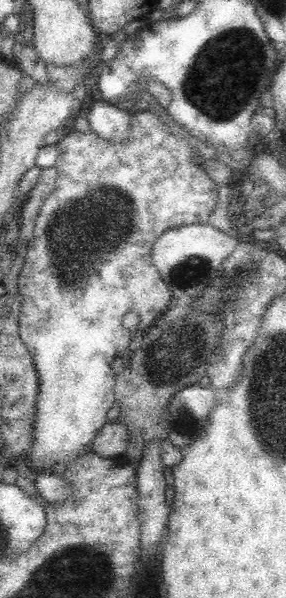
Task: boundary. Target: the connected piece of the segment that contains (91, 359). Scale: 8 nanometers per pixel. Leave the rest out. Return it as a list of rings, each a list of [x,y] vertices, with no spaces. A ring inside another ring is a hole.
[[[142,111],[131,117],[131,136],[128,141],[108,141],[96,135],[92,131],[81,133],[72,131],[72,133],[64,134],[59,139],[58,157],[55,161],[57,169],[57,180],[55,189],[50,195],[44,199],[40,208],[36,225],[34,225],[34,237],[29,241],[24,265],[18,276],[17,285],[19,287],[20,317],[19,317],[19,337],[26,345],[29,354],[32,356],[36,371],[38,372],[38,395],[35,407],[33,442],[29,449],[27,457],[30,458],[30,467],[34,471],[59,470],[61,467],[74,460],[75,457],[82,454],[86,446],[93,443],[96,435],[104,427],[108,421],[108,411],[114,406],[115,397],[115,381],[116,375],[112,372],[112,363],[114,357],[124,351],[132,337],[143,335],[148,331],[150,325],[158,317],[162,317],[162,313],[167,315],[173,309],[176,303],[167,283],[164,283],[156,271],[156,267],[152,265],[152,257],[150,257],[150,247],[154,245],[154,241],[172,227],[182,227],[190,224],[206,224],[208,217],[217,205],[218,188],[215,182],[204,173],[201,165],[196,165],[192,160],[194,155],[194,141],[189,139],[185,134],[176,130],[173,125],[166,125],[158,115],[150,113],[150,111]],[[128,311],[136,311],[140,317],[140,325],[136,329],[124,327],[124,317]]]

